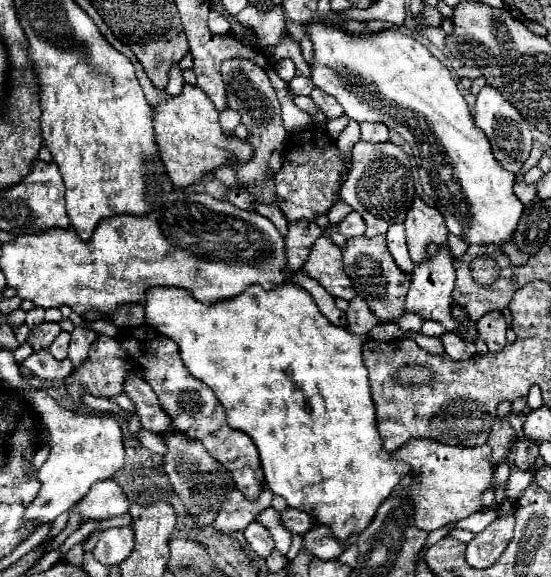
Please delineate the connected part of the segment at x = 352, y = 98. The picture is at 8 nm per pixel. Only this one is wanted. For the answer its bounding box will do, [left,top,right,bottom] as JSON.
[305,22,523,248]

